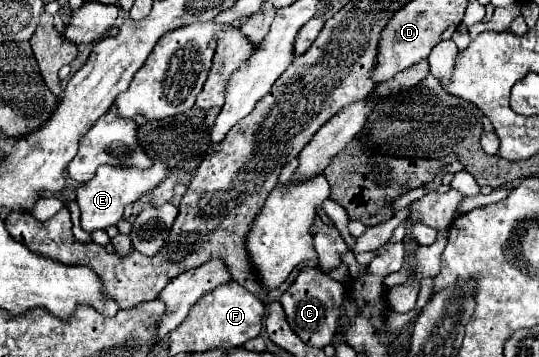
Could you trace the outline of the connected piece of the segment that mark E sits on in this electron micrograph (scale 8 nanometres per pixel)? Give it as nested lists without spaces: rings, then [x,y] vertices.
[[[155,161],[149,169],[137,169],[137,167],[113,167],[113,165],[101,165],[95,173],[95,177],[87,183],[83,183],[77,189],[77,203],[81,207],[81,227],[89,233],[97,229],[107,229],[109,225],[115,225],[123,217],[123,209],[127,205],[133,205],[139,201],[145,193],[155,189],[169,173],[171,169]]]

